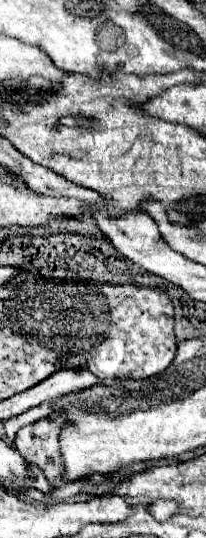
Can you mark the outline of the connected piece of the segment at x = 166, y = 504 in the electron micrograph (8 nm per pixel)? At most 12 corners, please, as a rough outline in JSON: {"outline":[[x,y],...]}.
{"outline":[[154,501],[148,509],[158,521],[178,513],[174,501]]}

